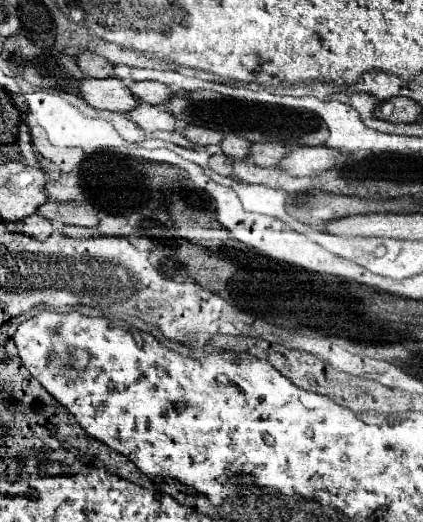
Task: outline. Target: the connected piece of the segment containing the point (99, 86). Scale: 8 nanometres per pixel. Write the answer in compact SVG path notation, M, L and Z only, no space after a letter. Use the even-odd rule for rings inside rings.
M116 77L82 79L78 85L78 95L94 109L106 111L130 111L132 105L138 103L130 97L130 89Z

